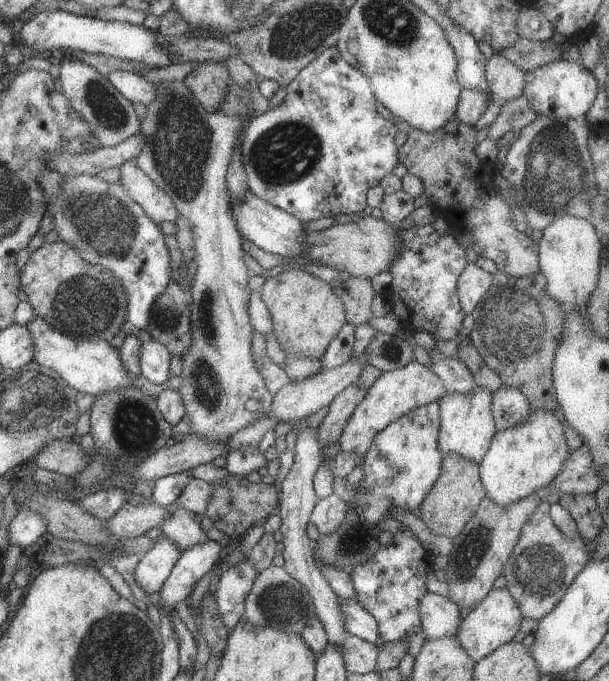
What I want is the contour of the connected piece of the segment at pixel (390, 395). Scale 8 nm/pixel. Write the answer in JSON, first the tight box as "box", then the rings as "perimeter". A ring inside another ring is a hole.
{"box":[338,359,446,458],"perimeter":[[[415,359],[404,368],[381,373],[366,390],[363,400],[357,404],[355,411],[344,425],[343,433],[338,439],[340,451],[353,452],[357,457],[364,458],[372,439],[383,428],[419,406],[438,402],[446,394],[441,380],[429,367],[419,364]]]}

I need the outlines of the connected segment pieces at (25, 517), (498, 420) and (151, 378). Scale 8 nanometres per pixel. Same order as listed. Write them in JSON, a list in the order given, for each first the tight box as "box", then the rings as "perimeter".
[{"box":[7,508,47,548],"perimeter":[[[23,508],[23,510],[17,510],[17,514],[7,526],[7,542],[9,545],[17,544],[17,546],[25,548],[37,542],[37,539],[46,530],[47,526],[39,514]]]},{"box":[491,386,532,431],"perimeter":[[[506,386],[492,394],[491,411],[496,431],[516,426],[532,414],[525,396]]]},{"box":[139,340,171,385],"perimeter":[[[156,340],[144,341],[139,348],[140,375],[147,381],[160,385],[165,383],[169,377],[169,360],[171,355]]]}]

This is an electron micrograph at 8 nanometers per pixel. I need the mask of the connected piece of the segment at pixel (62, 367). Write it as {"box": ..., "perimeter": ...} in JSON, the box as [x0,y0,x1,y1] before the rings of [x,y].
{"box":[23,314,136,397],"perimeter":[[[33,314],[32,318],[23,325],[27,331],[29,331],[29,334],[31,335],[32,340],[32,360],[38,363],[41,367],[53,370],[54,372],[57,372],[57,375],[70,387],[73,388],[76,392],[80,392],[81,394],[86,394],[92,397],[97,397],[101,392],[108,392],[113,391],[116,389],[128,389],[129,387],[135,388],[133,386],[130,386],[132,379],[136,380],[135,377],[129,377],[127,372],[124,370],[124,366],[120,364],[119,358],[118,358],[118,350],[115,350],[112,348],[107,341],[104,340],[98,340],[98,341],[88,341],[85,339],[74,339],[70,336],[65,336],[62,334],[62,332],[59,332],[58,330],[55,330],[53,326],[51,326],[49,323],[46,323],[45,320],[43,320],[40,316],[37,316]]]}

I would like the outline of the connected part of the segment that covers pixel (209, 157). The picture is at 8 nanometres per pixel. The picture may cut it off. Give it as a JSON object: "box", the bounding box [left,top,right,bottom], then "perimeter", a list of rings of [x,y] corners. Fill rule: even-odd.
{"box":[134,81,273,443],"perimeter":[[[164,81],[156,84],[157,94],[156,97],[148,104],[146,107],[146,115],[142,122],[140,122],[139,133],[145,138],[144,147],[141,148],[141,152],[134,158],[134,163],[144,172],[152,181],[153,184],[157,185],[157,188],[163,190],[163,192],[173,201],[175,208],[179,215],[186,218],[186,221],[190,222],[190,227],[192,228],[192,239],[194,240],[194,251],[195,256],[193,261],[196,264],[195,274],[188,278],[189,292],[191,293],[190,300],[190,327],[192,332],[192,344],[188,349],[185,357],[181,357],[182,371],[180,377],[182,383],[178,388],[178,392],[181,396],[182,404],[184,405],[184,414],[189,419],[190,429],[189,433],[201,436],[202,439],[208,439],[210,443],[213,441],[219,441],[222,439],[228,439],[235,432],[240,431],[241,428],[247,426],[247,424],[253,423],[258,419],[261,419],[270,408],[273,396],[265,389],[263,378],[261,378],[260,373],[255,369],[254,361],[252,360],[251,353],[251,339],[252,332],[254,330],[250,323],[250,316],[247,314],[246,304],[250,298],[251,291],[247,287],[247,267],[243,263],[241,258],[244,254],[241,249],[242,236],[240,232],[237,232],[233,217],[231,216],[230,206],[228,205],[228,194],[226,192],[226,180],[225,173],[227,170],[227,165],[229,164],[231,153],[236,143],[236,140],[241,136],[242,124],[244,119],[238,114],[226,115],[223,111],[215,112],[205,112],[203,107],[197,102],[197,99],[187,87],[183,84],[183,81]]]}

